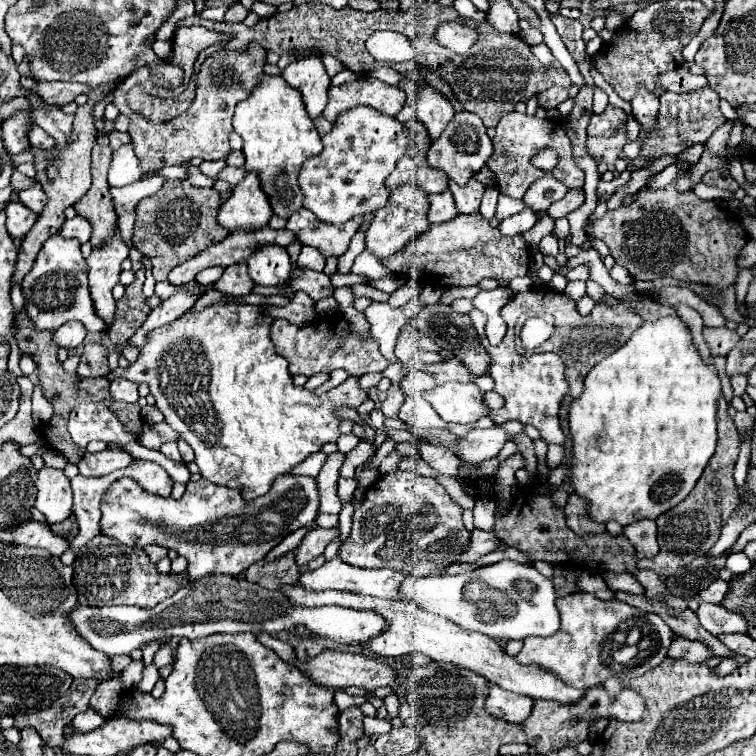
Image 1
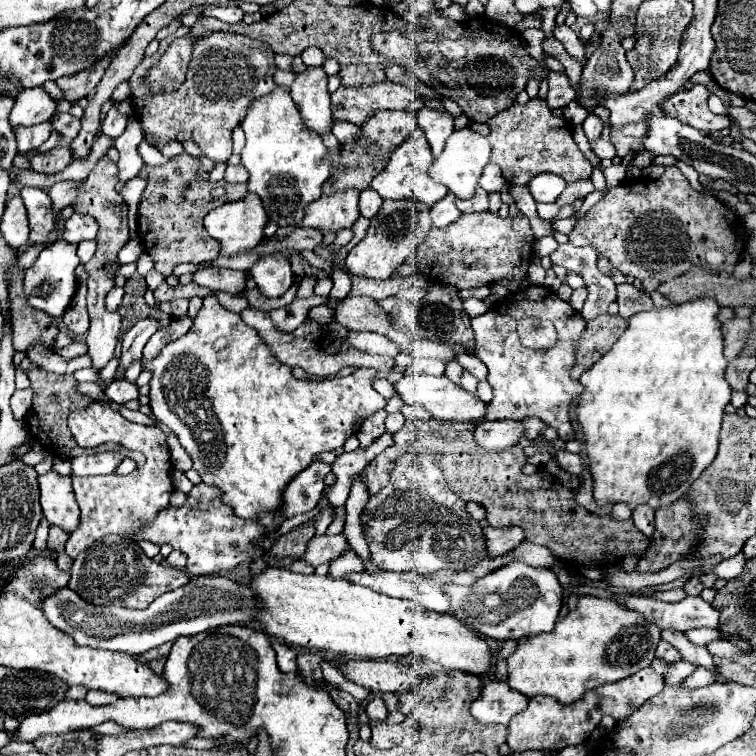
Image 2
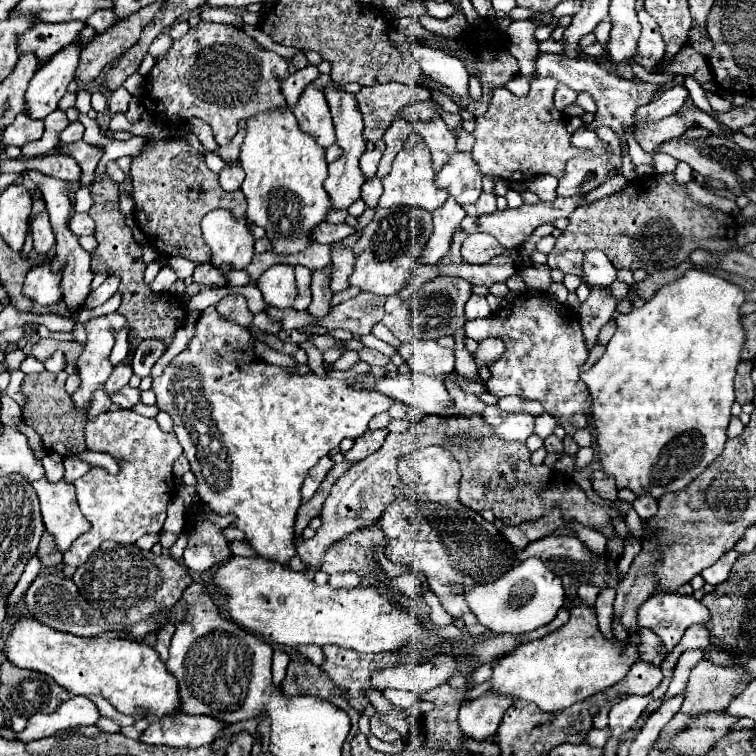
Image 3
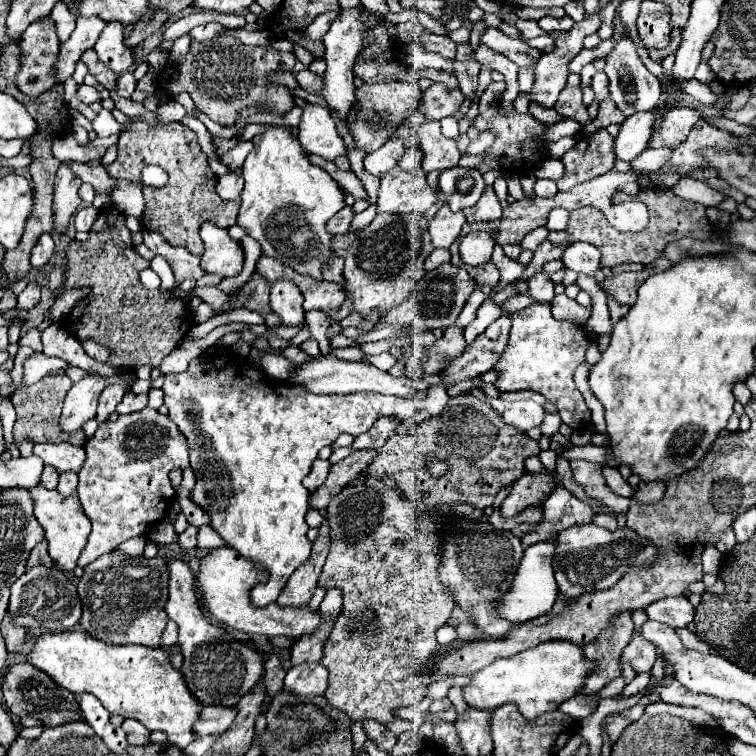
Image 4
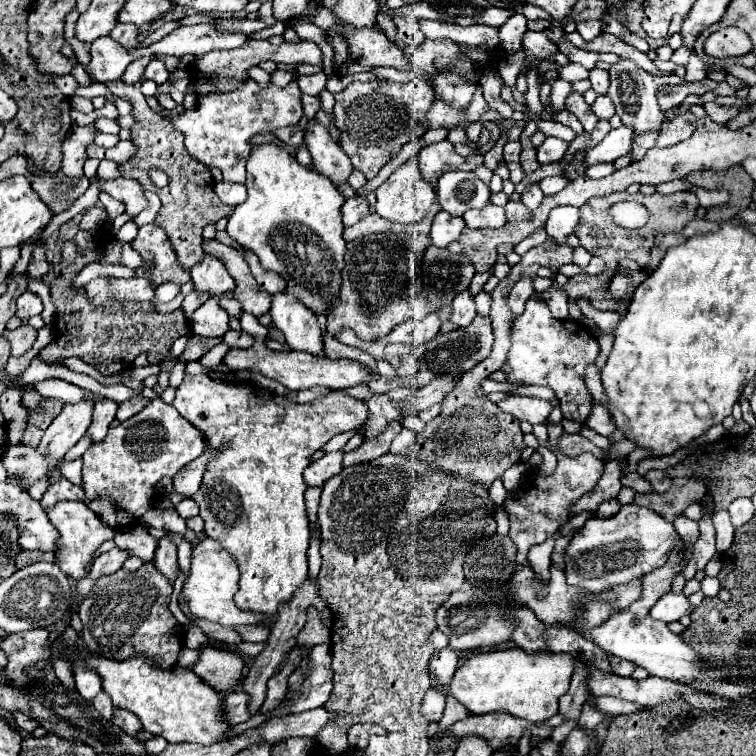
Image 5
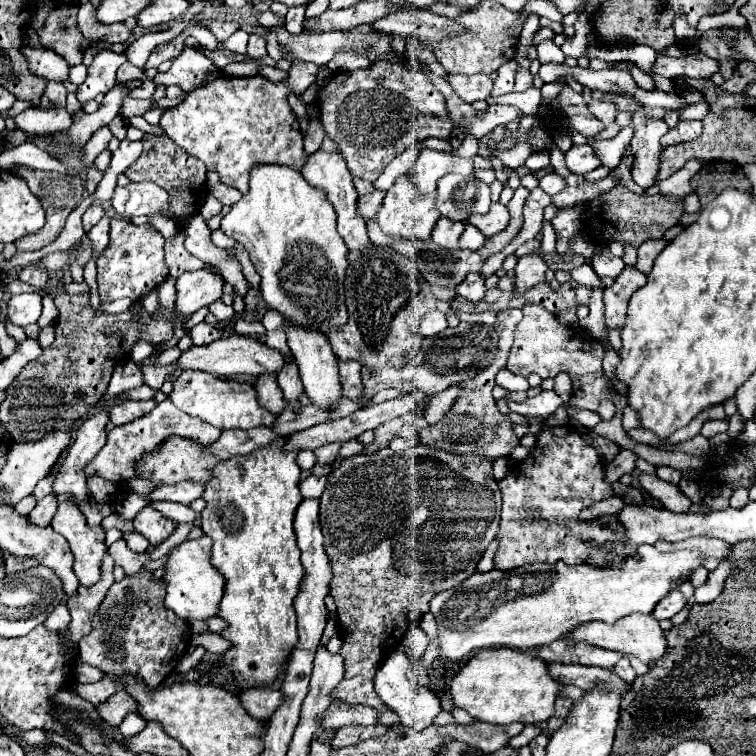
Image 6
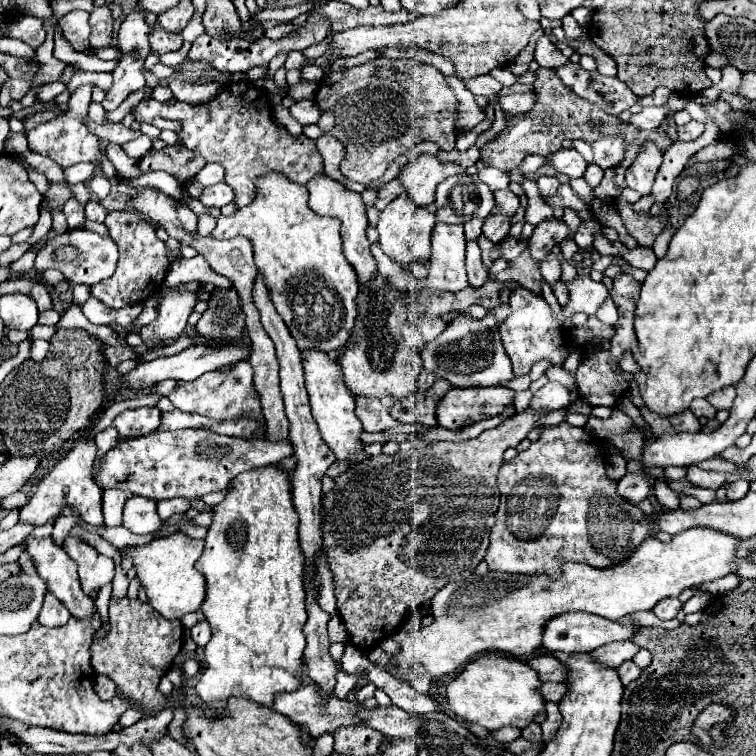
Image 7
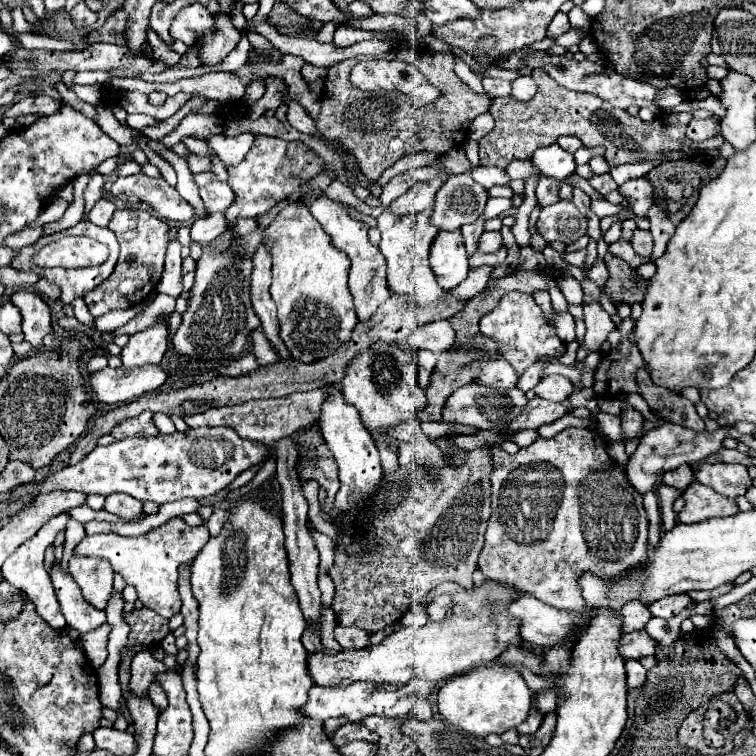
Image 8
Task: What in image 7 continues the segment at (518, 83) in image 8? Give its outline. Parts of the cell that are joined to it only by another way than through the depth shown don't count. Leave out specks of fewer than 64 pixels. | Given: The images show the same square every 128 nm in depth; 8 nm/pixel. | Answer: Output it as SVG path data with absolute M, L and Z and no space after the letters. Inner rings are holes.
M528 90L528 92L506 94L500 98L500 106L504 112L510 112L510 114L526 114L534 106L534 92Z

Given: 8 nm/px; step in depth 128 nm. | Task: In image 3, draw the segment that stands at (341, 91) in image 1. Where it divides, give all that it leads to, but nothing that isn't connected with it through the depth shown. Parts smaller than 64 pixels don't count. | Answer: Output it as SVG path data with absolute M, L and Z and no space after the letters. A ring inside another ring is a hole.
M388 82L362 88L356 100L364 116L364 140L372 142L380 140L400 112L414 102L414 90L402 82Z

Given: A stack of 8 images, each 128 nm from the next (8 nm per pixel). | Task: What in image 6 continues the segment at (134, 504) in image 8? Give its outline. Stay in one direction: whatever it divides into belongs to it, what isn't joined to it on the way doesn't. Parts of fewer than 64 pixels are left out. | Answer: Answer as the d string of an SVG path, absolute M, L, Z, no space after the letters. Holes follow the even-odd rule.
M152 504L144 506L144 508L134 516L132 524L134 524L134 530L136 530L138 534L142 534L144 538L148 538L148 542L152 542L152 544L156 544L156 546L158 546L162 540L166 540L166 538L172 534L172 530L176 528L176 524L174 524L172 520L164 518L158 510L154 510Z

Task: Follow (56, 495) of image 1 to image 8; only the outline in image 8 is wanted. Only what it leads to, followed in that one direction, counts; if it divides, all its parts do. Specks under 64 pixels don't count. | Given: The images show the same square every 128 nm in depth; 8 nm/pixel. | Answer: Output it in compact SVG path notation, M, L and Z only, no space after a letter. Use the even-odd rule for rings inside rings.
M74 556L70 558L68 572L80 586L82 596L88 604L100 610L108 606L108 600L112 596L112 578L114 578L114 572L108 566L108 562Z

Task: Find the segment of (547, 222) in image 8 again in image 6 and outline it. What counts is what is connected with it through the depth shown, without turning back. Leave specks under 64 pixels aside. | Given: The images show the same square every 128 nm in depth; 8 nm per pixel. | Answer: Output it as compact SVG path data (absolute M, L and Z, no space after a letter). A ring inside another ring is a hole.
M532 252L532 254L526 254L526 256L518 258L518 264L514 268L514 272L516 272L516 282L514 282L516 290L524 292L534 284L544 282L546 270L548 270L548 264L546 264L544 256L538 254L538 252Z

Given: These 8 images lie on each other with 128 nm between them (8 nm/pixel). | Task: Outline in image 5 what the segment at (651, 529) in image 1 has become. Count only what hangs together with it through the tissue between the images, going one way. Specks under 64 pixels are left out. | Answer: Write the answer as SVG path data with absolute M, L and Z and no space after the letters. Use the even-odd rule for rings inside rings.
M650 470L646 474L646 480L650 480L650 484L654 486L654 492L666 492L672 486L672 480L664 476L664 470Z

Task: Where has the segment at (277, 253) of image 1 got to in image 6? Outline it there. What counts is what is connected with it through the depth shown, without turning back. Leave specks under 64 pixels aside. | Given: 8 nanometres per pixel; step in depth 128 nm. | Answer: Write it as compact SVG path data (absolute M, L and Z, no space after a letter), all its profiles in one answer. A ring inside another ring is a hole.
M284 322L284 326L286 326L286 334L288 334L288 346L300 368L300 378L302 378L306 396L318 408L328 408L328 410L336 408L338 402L344 398L344 390L340 384L340 374L338 374L338 360L332 352L332 346L328 344L328 338L320 332L308 332L308 330L296 328L288 322Z

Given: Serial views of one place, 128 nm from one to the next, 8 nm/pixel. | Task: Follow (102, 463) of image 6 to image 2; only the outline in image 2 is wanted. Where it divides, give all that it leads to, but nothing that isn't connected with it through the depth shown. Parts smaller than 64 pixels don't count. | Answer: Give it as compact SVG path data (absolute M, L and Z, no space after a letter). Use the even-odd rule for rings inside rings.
M92 402L86 410L72 412L68 418L68 426L72 436L76 438L78 446L100 446L104 442L122 444L128 450L138 450L146 456L146 464L130 472L128 476L90 476L90 478L72 478L74 480L74 494L80 506L82 518L76 532L70 534L66 542L66 554L74 560L80 552L88 550L96 540L118 534L124 538L136 538L154 516L158 516L170 500L174 492L174 484L170 478L170 448L166 444L166 436L160 426L144 426L126 420L122 414L112 412L108 404Z

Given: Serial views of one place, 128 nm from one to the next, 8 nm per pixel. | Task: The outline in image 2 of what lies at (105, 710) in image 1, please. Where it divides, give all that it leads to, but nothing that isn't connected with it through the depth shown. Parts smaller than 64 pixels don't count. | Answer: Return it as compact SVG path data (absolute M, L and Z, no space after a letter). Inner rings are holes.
M92 690L86 694L88 696L88 704L94 704L94 706L106 706L106 704L114 704L118 698L114 694L106 694L106 692L94 692Z

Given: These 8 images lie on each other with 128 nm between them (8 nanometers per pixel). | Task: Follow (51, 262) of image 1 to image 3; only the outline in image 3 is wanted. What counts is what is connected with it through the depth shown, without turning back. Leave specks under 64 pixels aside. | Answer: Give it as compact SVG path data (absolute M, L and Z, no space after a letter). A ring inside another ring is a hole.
M44 262L42 266L36 266L28 272L24 282L24 294L42 306L56 304L62 296L58 282L60 282L60 276L52 272L50 262Z

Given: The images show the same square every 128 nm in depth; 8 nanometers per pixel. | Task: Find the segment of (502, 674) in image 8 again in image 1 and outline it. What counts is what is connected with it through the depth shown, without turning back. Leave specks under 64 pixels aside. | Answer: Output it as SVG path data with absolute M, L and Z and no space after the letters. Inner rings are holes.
M576 592L558 598L556 606L560 612L560 630L550 638L526 638L516 660L524 666L544 666L572 688L588 690L608 678L638 678L666 658L666 650L674 640L674 632L658 614L642 612L620 600L602 602L592 594ZM632 630L640 632L636 644L628 642Z

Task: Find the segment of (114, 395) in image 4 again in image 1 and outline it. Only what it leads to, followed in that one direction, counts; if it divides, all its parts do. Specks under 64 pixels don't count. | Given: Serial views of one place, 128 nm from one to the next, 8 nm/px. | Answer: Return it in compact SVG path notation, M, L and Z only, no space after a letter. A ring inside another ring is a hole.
M176 292L174 296L164 300L156 310L152 310L148 314L148 318L142 322L142 326L132 334L130 346L142 348L152 330L156 330L160 326L166 326L168 322L174 322L176 318L180 318L188 308L194 306L194 302L196 302L196 296L186 294L186 292Z

